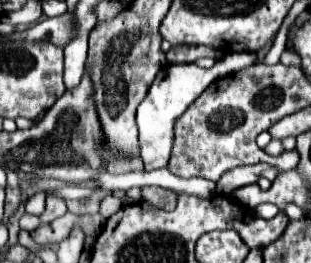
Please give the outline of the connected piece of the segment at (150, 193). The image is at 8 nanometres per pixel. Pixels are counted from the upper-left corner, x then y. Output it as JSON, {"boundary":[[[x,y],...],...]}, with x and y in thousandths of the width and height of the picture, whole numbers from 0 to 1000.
{"boundary":[[[457,711],[457,757],[508,795],[559,795],[572,741],[559,726],[521,719],[521,711],[495,711],[495,719]]]}

